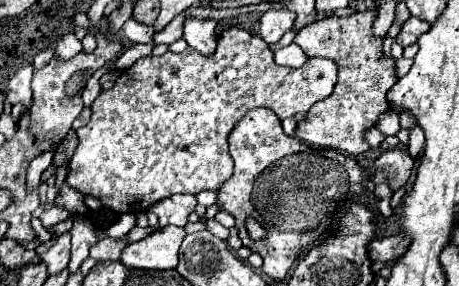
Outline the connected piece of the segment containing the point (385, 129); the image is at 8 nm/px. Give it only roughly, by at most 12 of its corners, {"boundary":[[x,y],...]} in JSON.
{"boundary":[[393,110],[381,114],[376,128],[385,136],[401,128]]}

